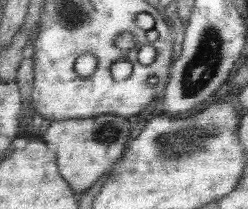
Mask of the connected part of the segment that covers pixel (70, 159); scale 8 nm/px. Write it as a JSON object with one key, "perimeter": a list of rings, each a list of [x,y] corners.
{"perimeter":[[[114,114],[101,116],[51,121],[43,135],[44,141],[55,146],[58,152],[58,165],[62,165],[62,177],[74,185],[80,193],[110,172],[114,163],[124,155],[132,131],[127,118]]]}

